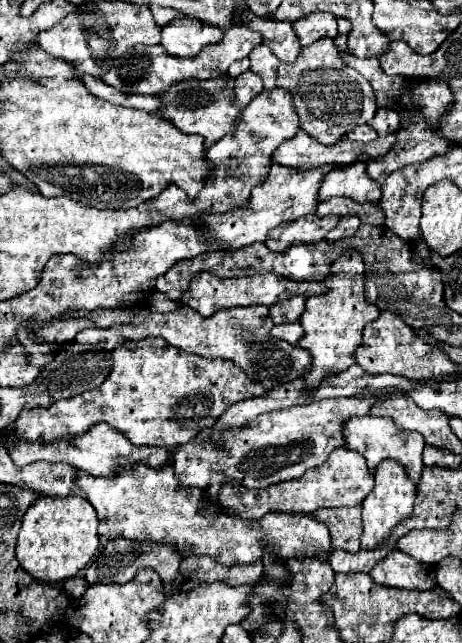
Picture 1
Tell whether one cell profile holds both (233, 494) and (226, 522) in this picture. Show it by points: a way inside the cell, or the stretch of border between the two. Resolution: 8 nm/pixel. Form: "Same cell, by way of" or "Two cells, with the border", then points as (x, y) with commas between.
Two cells, with the border (206, 499), (200, 506), (205, 514), (213, 514), (219, 508), (224, 508), (234, 515), (238, 515), (238, 517), (259, 519), (269, 512), (285, 512)

